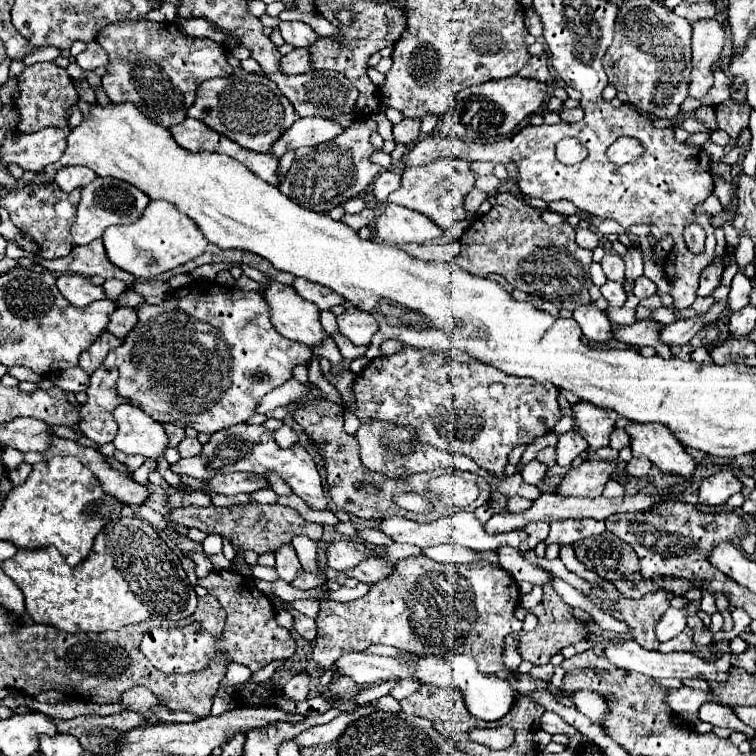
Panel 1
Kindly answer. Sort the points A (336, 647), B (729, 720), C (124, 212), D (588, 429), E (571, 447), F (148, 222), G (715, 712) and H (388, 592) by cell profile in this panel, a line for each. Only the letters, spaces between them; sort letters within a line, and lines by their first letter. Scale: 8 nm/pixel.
A H
B G
C
D
E
F

